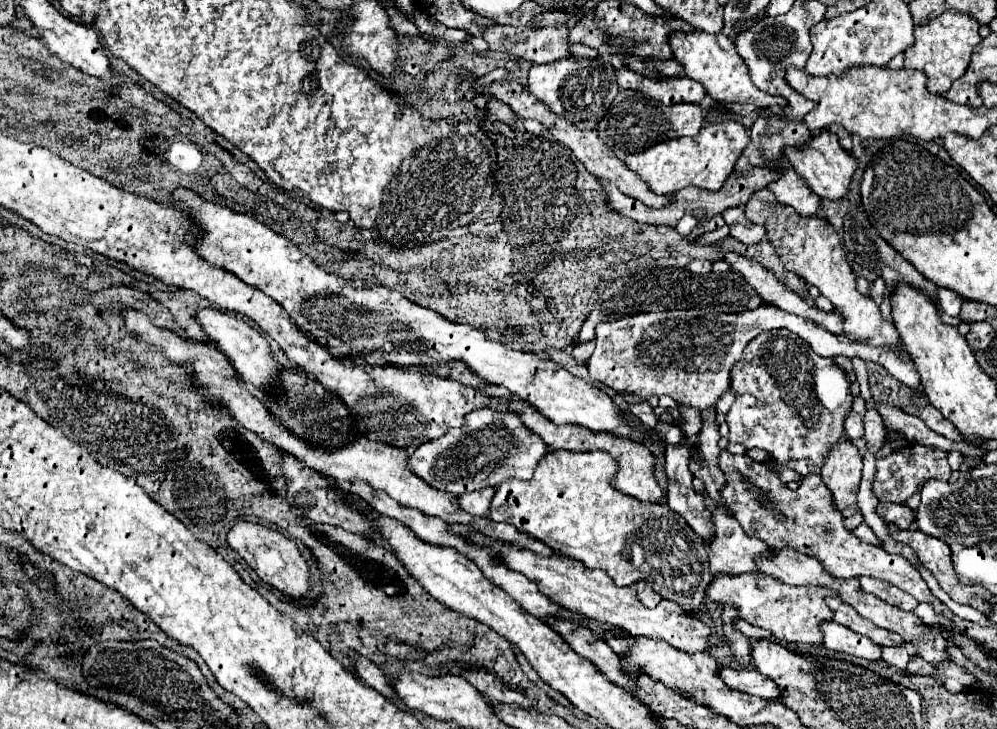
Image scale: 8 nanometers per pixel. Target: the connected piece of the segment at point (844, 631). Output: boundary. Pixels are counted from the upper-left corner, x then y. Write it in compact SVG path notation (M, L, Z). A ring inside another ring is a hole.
M835 621L825 623L825 627L821 627L821 631L823 631L825 647L831 649L831 651L863 657L863 659L869 659L869 661L881 659L881 647L865 635L857 635L855 631L849 631L847 627L837 625Z

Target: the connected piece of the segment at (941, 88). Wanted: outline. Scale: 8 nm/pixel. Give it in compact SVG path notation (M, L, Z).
M945 11L933 21L915 27L915 45L905 49L905 69L919 69L927 75L927 87L931 93L945 93L959 79L967 67L973 53L973 47L981 41L979 23L957 11Z

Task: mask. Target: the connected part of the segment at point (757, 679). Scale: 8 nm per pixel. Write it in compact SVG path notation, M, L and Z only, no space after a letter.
M723 667L721 677L731 689L737 689L741 693L749 693L761 699L781 699L783 697L779 687L767 675L761 675L757 669Z

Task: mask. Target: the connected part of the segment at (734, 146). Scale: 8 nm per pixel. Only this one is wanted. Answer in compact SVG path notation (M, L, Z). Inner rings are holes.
M729 119L717 125L705 125L701 133L695 137L669 139L641 153L633 153L625 159L625 163L629 169L643 175L643 179L651 185L651 189L657 195L671 195L689 185L719 191L725 179L733 173L735 161L741 157L747 145L749 145L749 131L741 123Z

